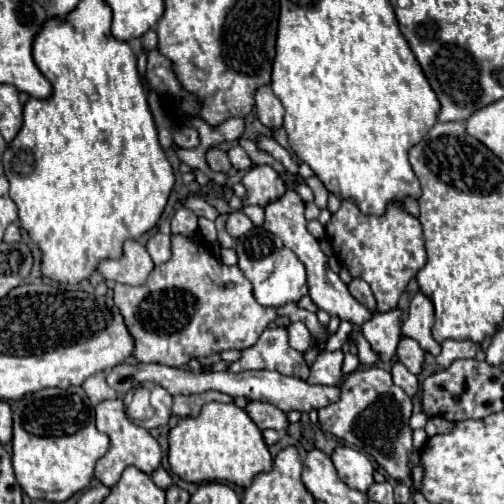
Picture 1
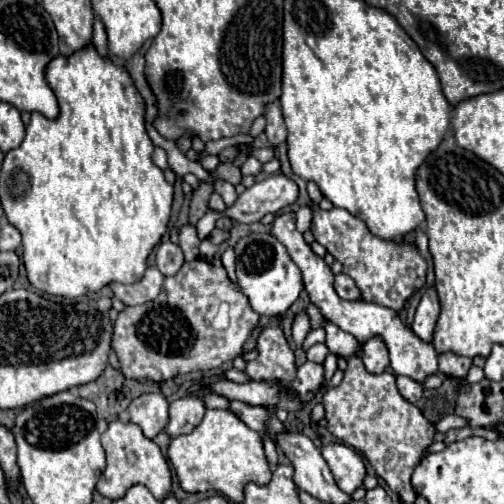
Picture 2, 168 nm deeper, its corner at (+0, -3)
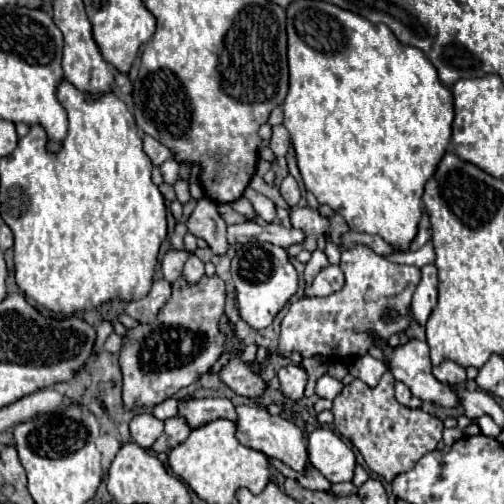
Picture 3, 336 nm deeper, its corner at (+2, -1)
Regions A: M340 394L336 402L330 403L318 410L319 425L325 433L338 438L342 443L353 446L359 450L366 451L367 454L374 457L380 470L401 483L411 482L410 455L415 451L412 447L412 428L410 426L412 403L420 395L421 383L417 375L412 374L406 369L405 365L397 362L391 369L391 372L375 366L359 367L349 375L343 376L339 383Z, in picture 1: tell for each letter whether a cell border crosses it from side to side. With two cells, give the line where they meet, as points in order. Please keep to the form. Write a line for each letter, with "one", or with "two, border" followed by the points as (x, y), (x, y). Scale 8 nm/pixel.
A: two, border (391, 372), (392, 381), (414, 399)

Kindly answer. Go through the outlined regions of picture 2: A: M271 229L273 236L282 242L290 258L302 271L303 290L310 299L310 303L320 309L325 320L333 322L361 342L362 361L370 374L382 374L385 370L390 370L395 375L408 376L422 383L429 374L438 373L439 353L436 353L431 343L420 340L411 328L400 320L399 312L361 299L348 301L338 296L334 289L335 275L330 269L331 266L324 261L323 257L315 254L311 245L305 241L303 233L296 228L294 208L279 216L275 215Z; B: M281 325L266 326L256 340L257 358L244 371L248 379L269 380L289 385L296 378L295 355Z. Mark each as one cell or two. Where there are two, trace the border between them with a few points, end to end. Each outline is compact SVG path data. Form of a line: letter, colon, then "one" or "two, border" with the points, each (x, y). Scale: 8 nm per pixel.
A: two, border (361, 343), (377, 334), (383, 340), (384, 346), (387, 349), (388, 366), (390, 369)
B: one

